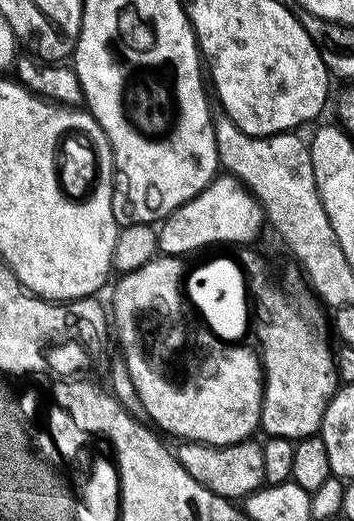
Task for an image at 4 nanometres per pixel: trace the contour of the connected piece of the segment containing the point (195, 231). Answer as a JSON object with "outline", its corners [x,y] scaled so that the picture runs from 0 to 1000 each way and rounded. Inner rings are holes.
{"outline":[[[619,334],[542,384],[514,392],[458,424],[446,440],[449,484],[466,491],[517,495],[525,484],[551,484],[593,468],[698,468],[729,457],[740,438],[749,438],[749,409],[732,386],[672,342]]]}

